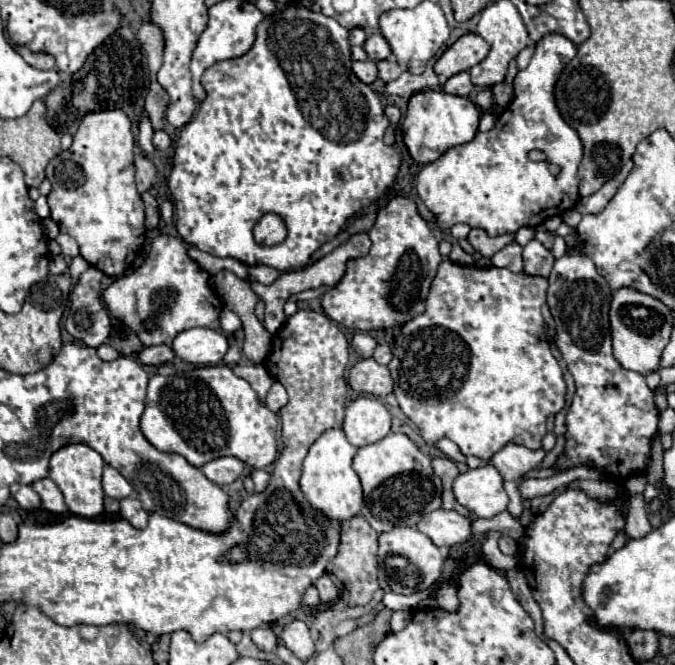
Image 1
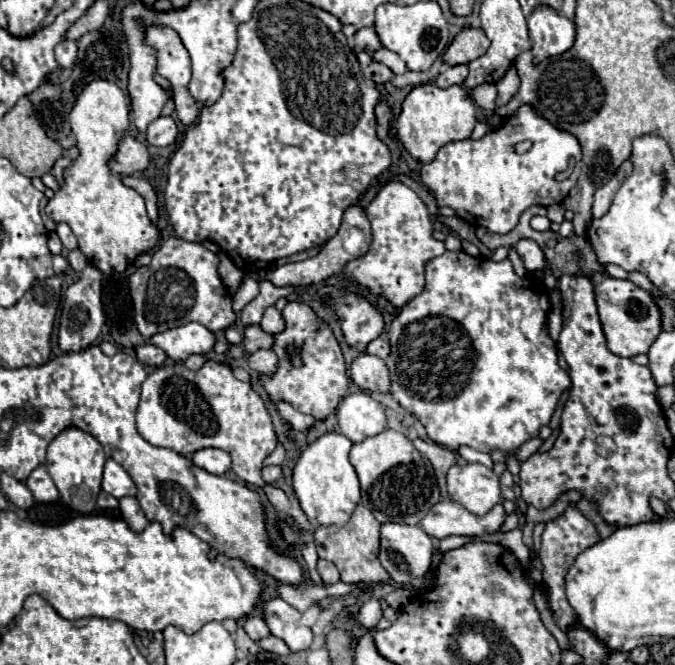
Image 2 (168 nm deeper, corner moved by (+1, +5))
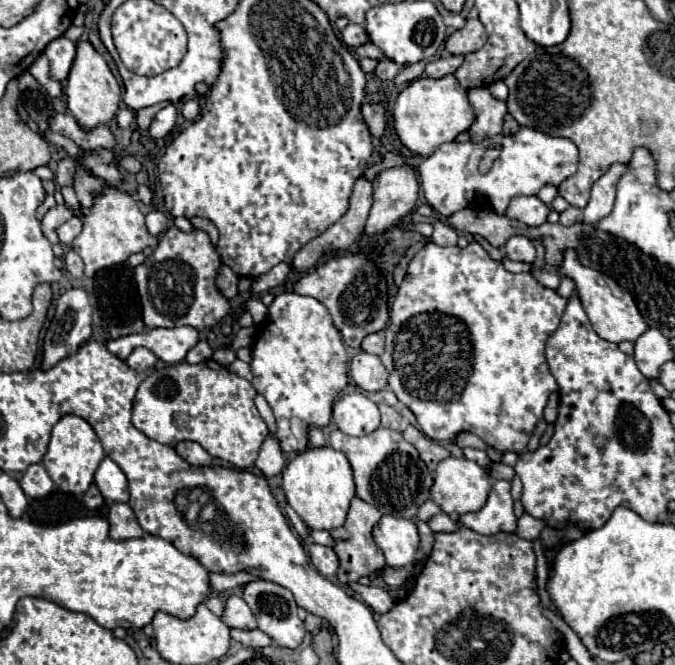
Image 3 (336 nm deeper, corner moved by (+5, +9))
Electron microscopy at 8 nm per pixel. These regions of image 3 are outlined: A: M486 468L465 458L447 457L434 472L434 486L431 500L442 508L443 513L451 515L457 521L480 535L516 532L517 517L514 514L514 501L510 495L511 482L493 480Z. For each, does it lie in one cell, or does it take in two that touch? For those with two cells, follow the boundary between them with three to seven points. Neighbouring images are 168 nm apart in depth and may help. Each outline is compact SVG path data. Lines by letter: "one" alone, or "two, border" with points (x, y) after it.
A: two, border (494, 480), (487, 498), (479, 509), (464, 512), (454, 517)

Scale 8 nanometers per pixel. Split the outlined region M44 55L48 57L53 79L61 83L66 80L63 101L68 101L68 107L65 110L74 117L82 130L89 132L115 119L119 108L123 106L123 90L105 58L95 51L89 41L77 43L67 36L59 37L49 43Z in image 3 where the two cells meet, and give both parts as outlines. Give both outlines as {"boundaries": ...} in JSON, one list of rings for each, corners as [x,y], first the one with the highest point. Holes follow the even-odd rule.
{"boundaries":[[[[67,36],[59,37],[51,41],[44,55],[48,57],[50,74],[58,82],[67,80],[70,68],[76,57],[76,40],[71,40]]],[[[89,41],[77,43],[76,57],[63,90],[63,101],[65,99],[68,101],[68,107],[65,107],[65,110],[74,117],[79,127],[85,132],[110,123],[112,119],[115,119],[119,108],[123,106],[123,90],[104,59]]]]}

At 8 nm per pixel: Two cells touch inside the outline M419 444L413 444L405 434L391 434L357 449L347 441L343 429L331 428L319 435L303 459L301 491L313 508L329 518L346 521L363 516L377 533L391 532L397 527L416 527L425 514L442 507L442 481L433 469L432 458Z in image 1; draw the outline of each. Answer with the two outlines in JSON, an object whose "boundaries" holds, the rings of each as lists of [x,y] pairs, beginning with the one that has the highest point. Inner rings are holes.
{"boundaries":[[[[331,428],[319,435],[303,459],[300,479],[301,491],[313,508],[329,518],[346,521],[360,515],[364,506],[361,479],[353,470],[353,457],[358,449],[347,441],[343,429]]],[[[391,434],[358,449],[353,470],[361,479],[364,506],[360,516],[377,533],[397,527],[416,527],[425,514],[442,507],[442,481],[433,469],[432,458],[405,434]]]]}

